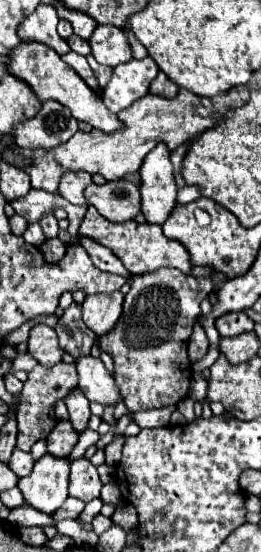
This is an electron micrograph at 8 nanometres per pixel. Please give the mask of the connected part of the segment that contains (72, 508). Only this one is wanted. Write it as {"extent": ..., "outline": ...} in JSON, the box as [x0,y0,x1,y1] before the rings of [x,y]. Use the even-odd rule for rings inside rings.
{"extent":[52,497,86,523],"outline":[[[68,497],[67,500],[63,503],[63,506],[61,506],[61,508],[52,514],[52,517],[55,523],[65,519],[76,520],[85,506],[86,504],[83,501],[77,498]]]}

